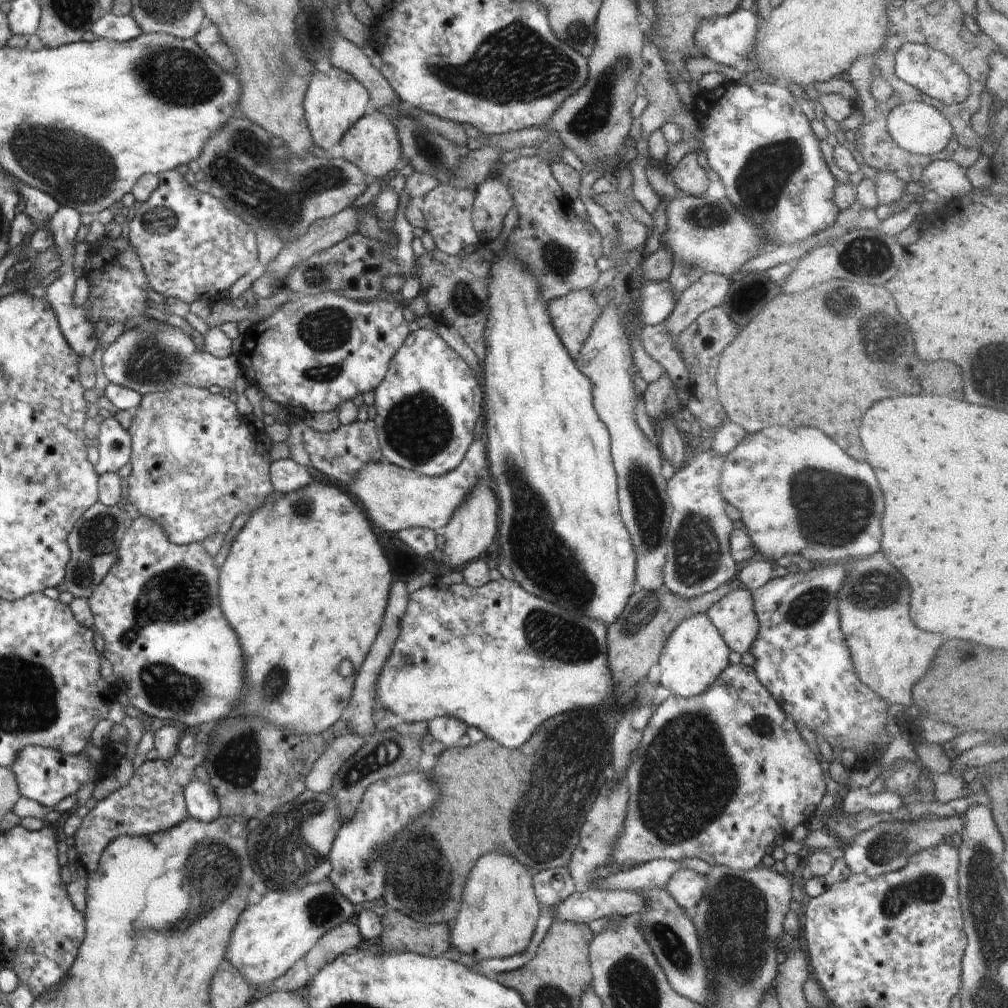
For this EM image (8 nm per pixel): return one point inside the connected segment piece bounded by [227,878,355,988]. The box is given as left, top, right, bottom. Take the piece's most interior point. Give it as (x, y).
(272, 935)

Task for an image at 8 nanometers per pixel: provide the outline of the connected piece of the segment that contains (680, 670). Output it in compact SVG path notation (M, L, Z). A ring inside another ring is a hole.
M696 614L690 616L678 626L674 626L670 638L666 640L658 665L660 666L660 684L666 694L683 698L700 695L722 674L722 670L730 665L730 650L722 640L716 626L708 620L708 616Z

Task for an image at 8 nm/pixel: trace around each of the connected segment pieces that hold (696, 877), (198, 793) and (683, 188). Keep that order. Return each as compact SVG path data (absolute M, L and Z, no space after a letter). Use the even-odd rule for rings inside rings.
M690 869L676 871L663 887L677 906L690 910L700 902L702 894L708 890L704 875Z
M194 777L194 780L186 786L184 799L189 817L198 820L198 822L212 822L220 816L218 796L210 784L198 780L197 777Z
M688 153L669 174L674 186L683 194L699 197L705 194L710 182L708 182L707 168L702 159L695 153Z

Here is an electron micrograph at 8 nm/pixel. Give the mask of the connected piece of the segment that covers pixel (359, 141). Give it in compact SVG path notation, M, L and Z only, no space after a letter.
M370 109L342 136L340 145L344 150L344 159L358 166L369 179L385 178L393 175L402 165L403 153L393 118L386 113Z

